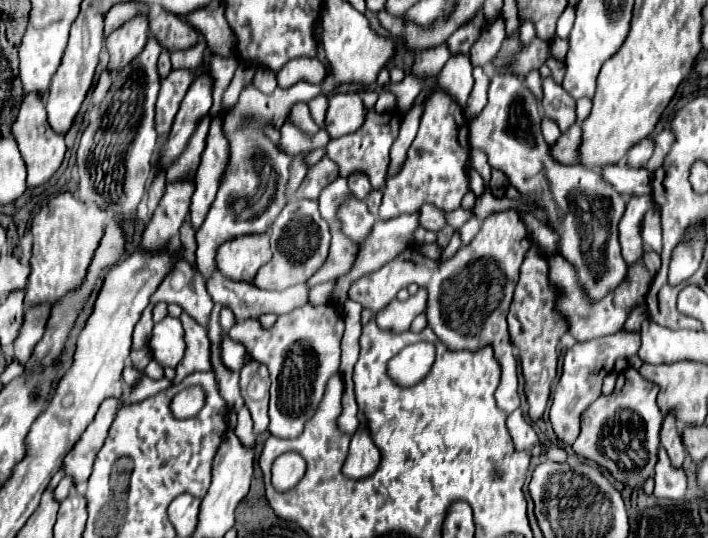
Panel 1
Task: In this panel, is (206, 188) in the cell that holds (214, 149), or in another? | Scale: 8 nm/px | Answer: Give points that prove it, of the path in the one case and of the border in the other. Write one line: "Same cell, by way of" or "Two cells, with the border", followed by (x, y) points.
Same cell, by way of (209, 154)

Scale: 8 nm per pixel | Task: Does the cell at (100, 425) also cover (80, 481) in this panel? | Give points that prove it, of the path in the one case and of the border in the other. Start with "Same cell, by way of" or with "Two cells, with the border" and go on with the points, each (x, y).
Same cell, by way of (77, 459)

